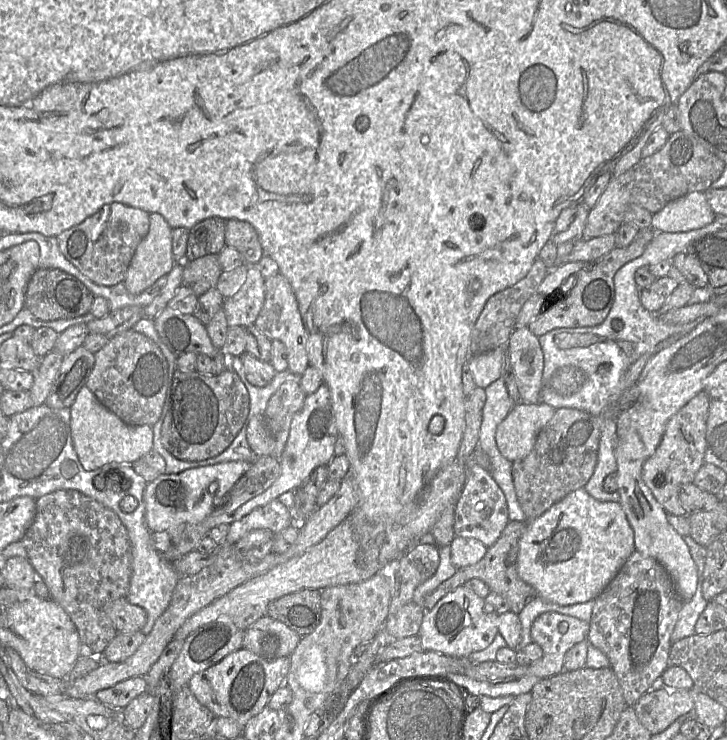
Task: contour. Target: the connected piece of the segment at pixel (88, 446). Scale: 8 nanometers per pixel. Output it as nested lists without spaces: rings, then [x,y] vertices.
[[[84,385],[70,408],[70,432],[78,460],[86,471],[113,462],[133,463],[152,450],[152,426],[128,425],[105,408]]]

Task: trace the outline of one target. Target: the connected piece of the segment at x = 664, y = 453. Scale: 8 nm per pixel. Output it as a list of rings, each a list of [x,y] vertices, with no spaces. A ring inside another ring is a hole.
[[[701,391],[693,397],[670,418],[655,453],[643,464],[642,479],[668,514],[675,516],[687,516],[689,514],[680,503],[679,491],[683,485],[693,482],[698,470],[705,463],[709,405],[709,396],[705,391]]]

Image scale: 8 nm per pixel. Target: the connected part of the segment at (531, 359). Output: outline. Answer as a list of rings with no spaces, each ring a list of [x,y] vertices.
[[[529,327],[515,328],[506,345],[506,352],[515,374],[520,402],[540,403],[544,354],[539,337]]]

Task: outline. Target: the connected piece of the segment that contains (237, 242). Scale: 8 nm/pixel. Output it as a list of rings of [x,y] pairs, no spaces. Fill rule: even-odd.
[[[226,221],[225,242],[235,248],[244,260],[244,265],[256,265],[264,255],[256,229],[247,221]]]

